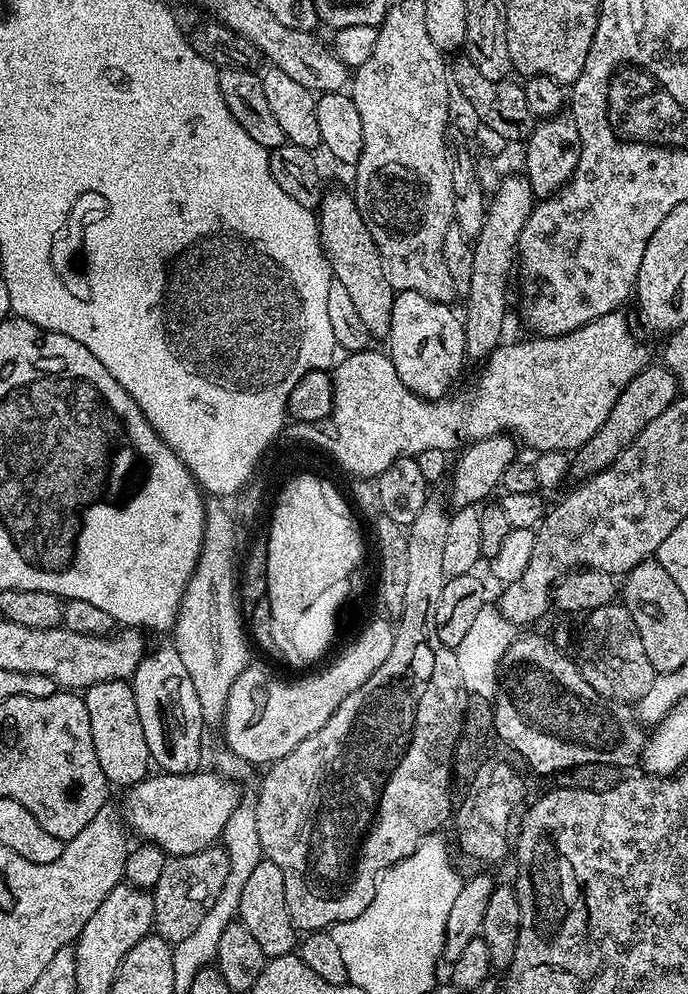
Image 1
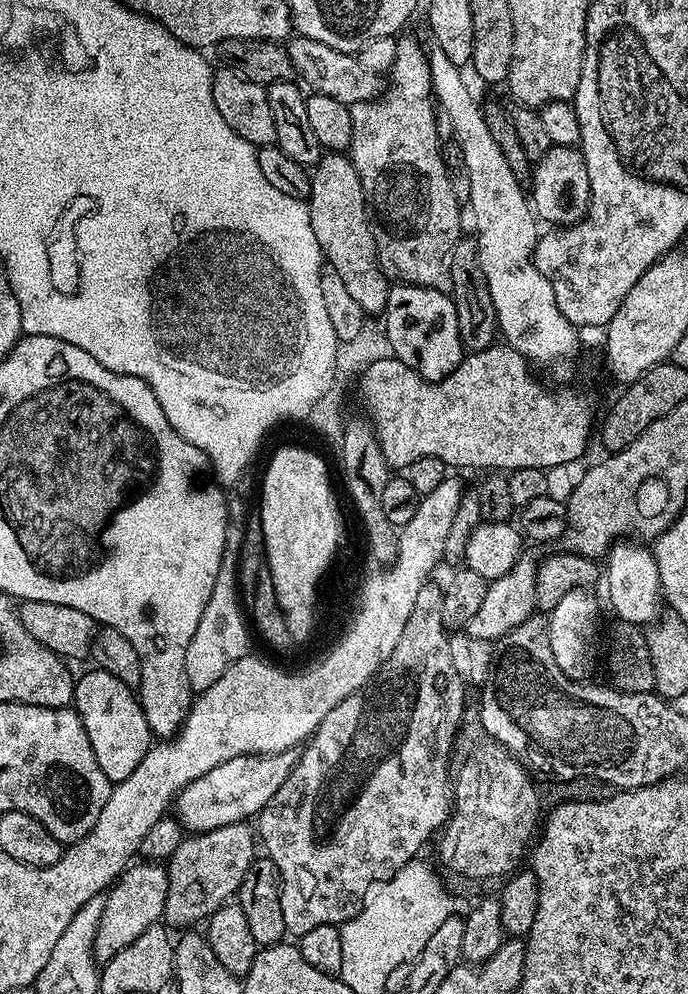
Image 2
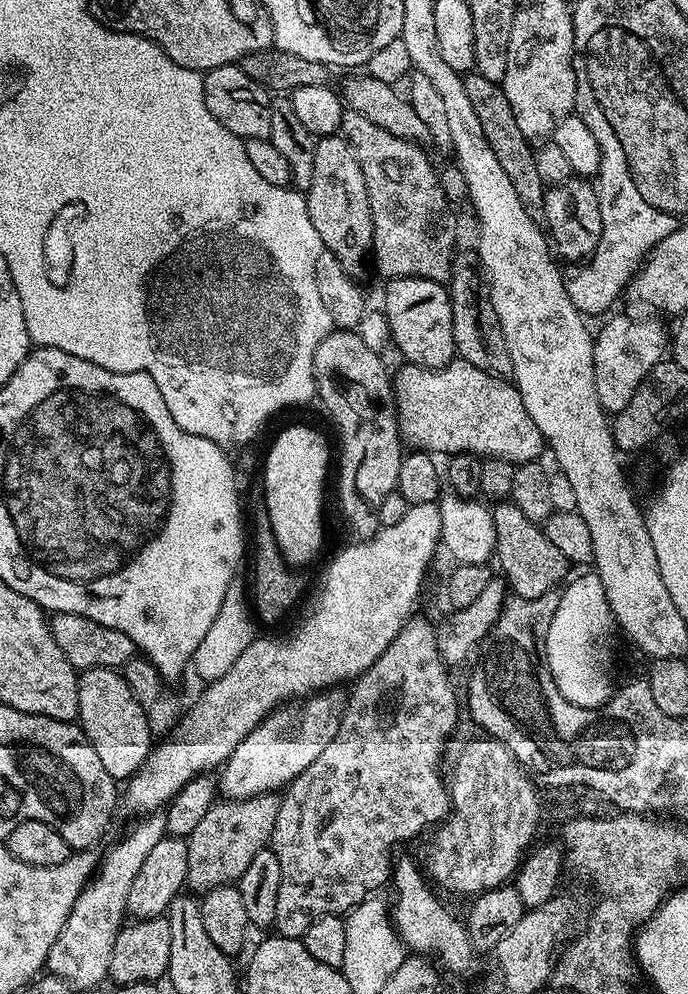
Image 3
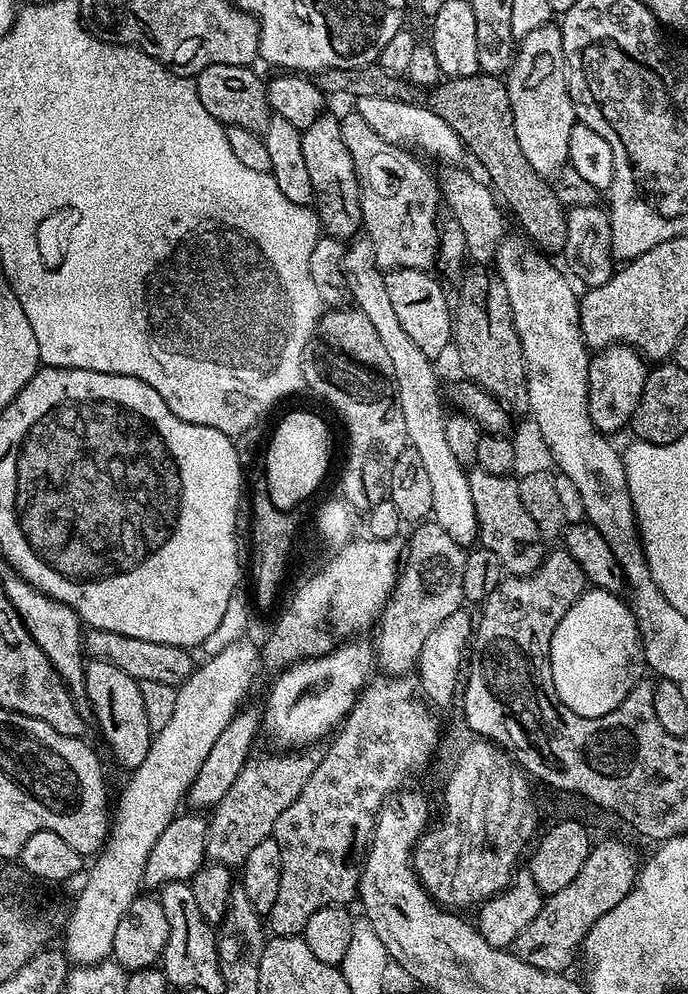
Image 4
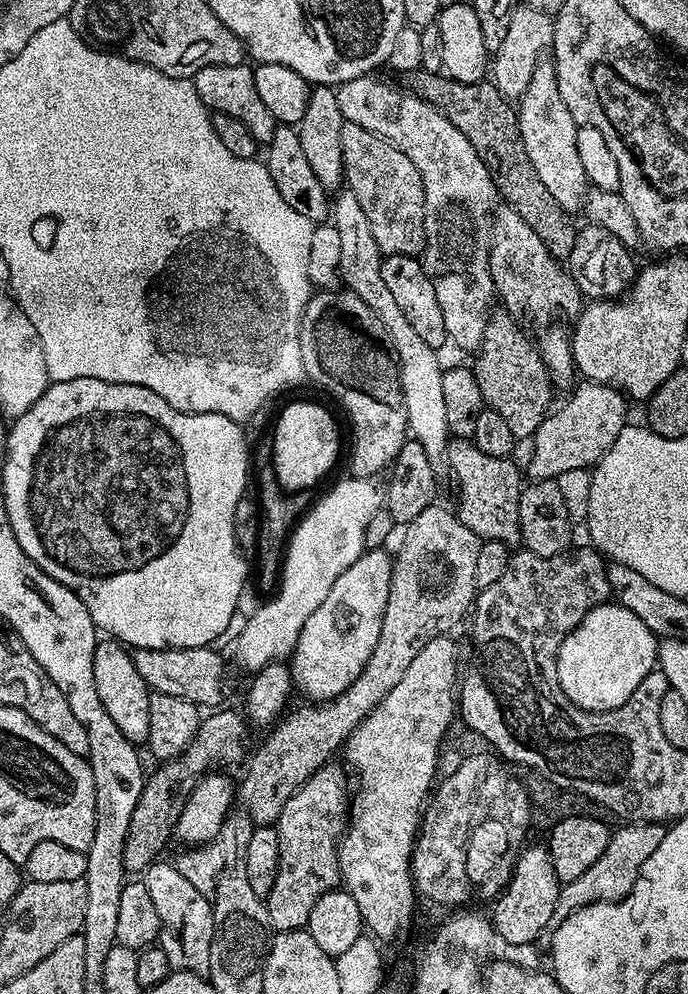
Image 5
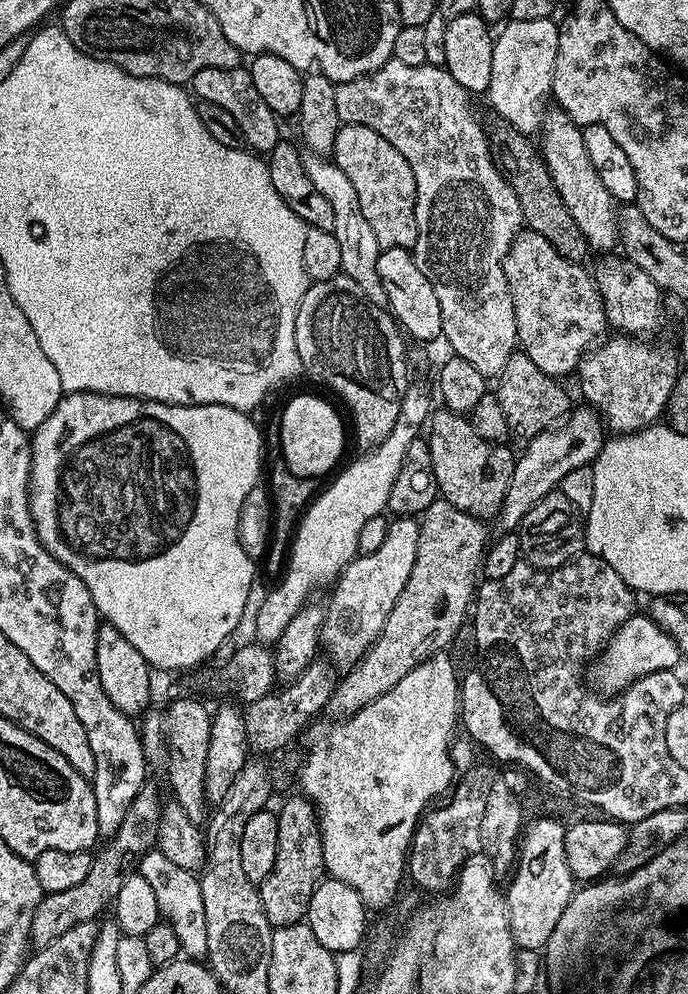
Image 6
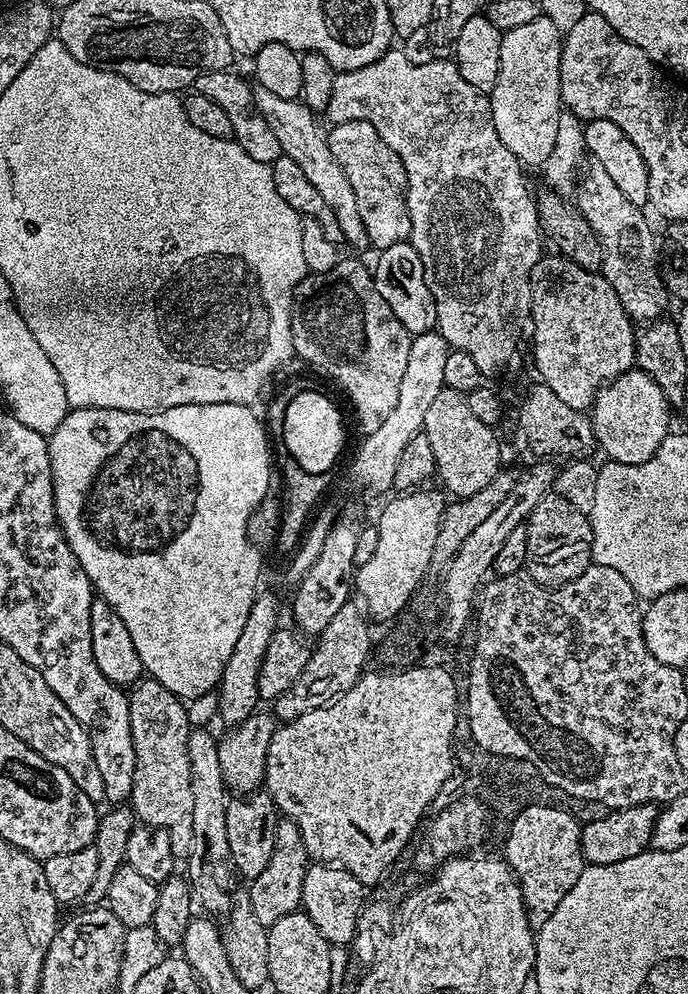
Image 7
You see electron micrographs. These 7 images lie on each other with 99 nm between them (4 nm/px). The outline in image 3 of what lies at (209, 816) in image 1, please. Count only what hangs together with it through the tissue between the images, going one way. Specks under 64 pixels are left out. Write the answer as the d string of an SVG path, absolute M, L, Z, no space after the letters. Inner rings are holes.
M337 686L317 692L292 706L297 708L284 710L289 712L281 711L266 717L254 731L242 738L242 742L238 742L238 750L234 750L222 766L218 774L219 791L227 799L245 800L264 792L276 794L287 788L306 766L310 766L310 762L315 762L326 746L330 746L334 734L338 734L347 705L348 692Z

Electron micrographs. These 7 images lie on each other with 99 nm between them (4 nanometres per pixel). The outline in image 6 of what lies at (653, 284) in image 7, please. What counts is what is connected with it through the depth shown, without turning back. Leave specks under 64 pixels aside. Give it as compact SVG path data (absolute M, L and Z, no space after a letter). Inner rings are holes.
M548 110L544 113L543 136L544 141L539 141L538 147L550 170L550 178L554 178L554 186L558 186L558 194L562 194L562 202L566 202L566 210L570 210L578 230L582 230L589 249L596 251L597 248L600 254L611 253L620 239L618 202L610 190L606 190L602 178L598 178L598 170L594 170L590 154L586 154L581 125L574 123L565 112Z

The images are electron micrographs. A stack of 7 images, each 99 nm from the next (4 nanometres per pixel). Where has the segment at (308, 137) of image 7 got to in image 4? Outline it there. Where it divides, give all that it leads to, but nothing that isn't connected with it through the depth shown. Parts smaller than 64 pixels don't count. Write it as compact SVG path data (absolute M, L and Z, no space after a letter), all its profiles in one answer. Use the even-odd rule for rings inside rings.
M367 238L353 239L345 247L342 270L351 303L362 314L366 314L370 322L374 322L374 330L377 331L378 338L382 338L382 346L390 353L390 366L394 366L394 378L398 386L398 402L402 406L402 418L406 418L408 442L411 448L418 450L422 467L430 477L430 491L434 493L431 519L442 526L442 530L446 530L446 534L450 534L454 542L471 545L477 539L474 497L470 494L465 465L454 458L449 444L446 443L446 411L440 406L440 386L436 382L433 357L422 354L422 350L418 350L418 346L398 323L390 294L386 290L384 272L374 258L374 246Z

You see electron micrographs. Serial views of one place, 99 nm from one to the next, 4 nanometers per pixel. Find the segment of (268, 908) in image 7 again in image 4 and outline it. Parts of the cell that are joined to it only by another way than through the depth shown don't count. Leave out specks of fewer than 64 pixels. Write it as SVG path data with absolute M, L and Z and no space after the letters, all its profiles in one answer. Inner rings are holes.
M408 674L381 677L381 680L369 679L364 685L352 712L331 737L322 762L318 762L318 770L310 774L310 782L302 786L302 794L298 794L298 798L282 810L282 818L274 822L272 836L278 842L278 850L282 850L282 882L278 882L278 898L266 914L266 928L272 936L301 935L306 922L310 922L310 914L331 904L348 906L351 900L357 899L362 867L358 857L372 839L384 801L403 785L400 783L411 772L426 767L428 759L436 752L440 724L436 721L437 713L422 699L417 681L413 677L411 680Z

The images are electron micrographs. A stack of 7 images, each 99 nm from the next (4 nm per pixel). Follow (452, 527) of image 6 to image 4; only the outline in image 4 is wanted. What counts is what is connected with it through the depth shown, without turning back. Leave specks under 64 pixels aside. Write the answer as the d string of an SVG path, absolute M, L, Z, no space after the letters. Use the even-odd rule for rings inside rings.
M420 522L415 525L416 528L406 540L406 551L402 556L400 566L400 575L396 577L396 585L390 594L384 611L378 617L378 629L380 628L380 641L374 644L374 660L377 665L384 667L383 671L390 676L400 676L409 671L408 667L415 665L420 658L422 645L425 644L426 638L430 638L430 633L450 614L461 611L465 603L464 591L462 590L462 570L466 566L468 552L465 545L454 542L442 526L434 522ZM313 746L297 751L295 754L272 754L276 756L253 755L246 762L242 774L230 786L226 798L211 809L207 817L208 833L206 834L205 857L213 864L229 866L243 865L246 854L266 842L274 830L274 822L282 818L282 810L302 794L302 786L310 782L310 774L318 770L324 752Z

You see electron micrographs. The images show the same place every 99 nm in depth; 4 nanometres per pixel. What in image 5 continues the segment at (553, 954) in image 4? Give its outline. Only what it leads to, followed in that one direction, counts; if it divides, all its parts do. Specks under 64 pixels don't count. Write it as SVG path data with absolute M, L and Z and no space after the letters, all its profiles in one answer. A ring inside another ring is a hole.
M624 822L619 826L621 828L617 832L615 829L609 835L606 850L602 850L602 858L598 858L598 862L594 862L594 866L590 866L590 870L586 870L586 874L581 874L579 878L574 878L574 882L561 887L560 897L556 903L555 919L557 921L566 919L571 912L577 912L587 904L601 904L603 900L620 900L623 896L629 896L632 893L632 887L634 882L638 882L642 866L646 866L646 858L650 858L650 854L654 854L654 850L658 850L666 828L663 823L645 824L643 822Z

